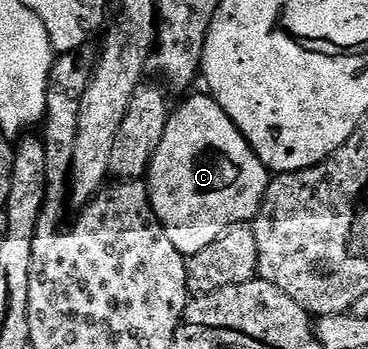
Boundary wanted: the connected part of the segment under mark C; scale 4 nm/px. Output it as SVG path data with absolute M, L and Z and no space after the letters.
M210 95L202 96L191 97L188 101L181 102L176 109L174 106L173 112L167 119L165 135L153 155L149 170L149 188L151 190L151 206L153 207L153 211L157 215L159 222L165 227L165 235L169 235L173 247L177 247L177 251L181 251L185 255L190 255L203 250L204 247L209 247L209 243L213 243L226 229L231 228L233 225L254 222L255 216L259 213L259 208L263 206L263 197L267 194L267 182L269 180L267 166L263 165L259 156L251 150L251 145L243 137L242 131L231 122L229 115L225 115L225 111L216 103L214 97Z

